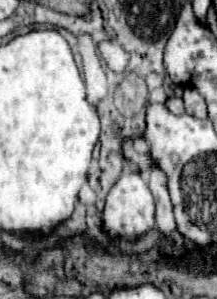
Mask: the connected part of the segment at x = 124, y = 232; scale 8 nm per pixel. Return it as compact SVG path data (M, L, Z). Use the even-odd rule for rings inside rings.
M123 171L123 175L119 177L119 181L111 187L107 201L105 201L105 209L101 213L101 223L103 223L103 231L111 237L111 239L127 239L127 241L137 241L141 235L145 235L147 231L153 229L155 225L155 201L153 195L147 187L147 183L143 181L143 177L135 171Z

